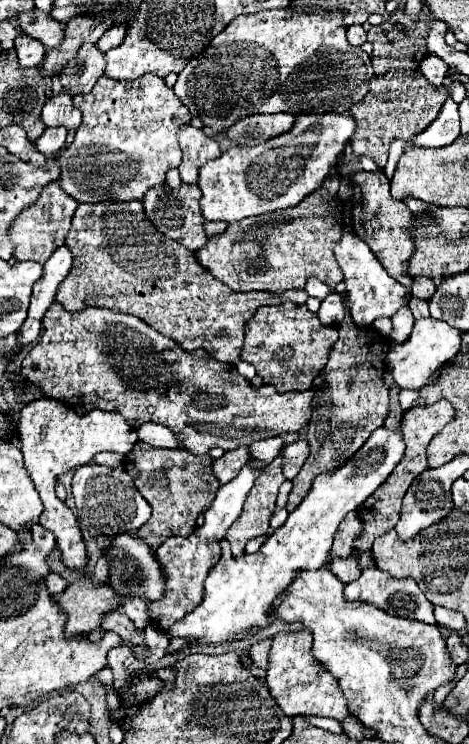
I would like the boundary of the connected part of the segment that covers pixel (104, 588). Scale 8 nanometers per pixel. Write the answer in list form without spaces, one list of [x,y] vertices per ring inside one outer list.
[[[84,577],[66,587],[58,597],[58,607],[68,617],[64,637],[74,637],[96,629],[104,613],[120,607],[120,597],[108,587],[108,583],[96,587],[90,577]]]

